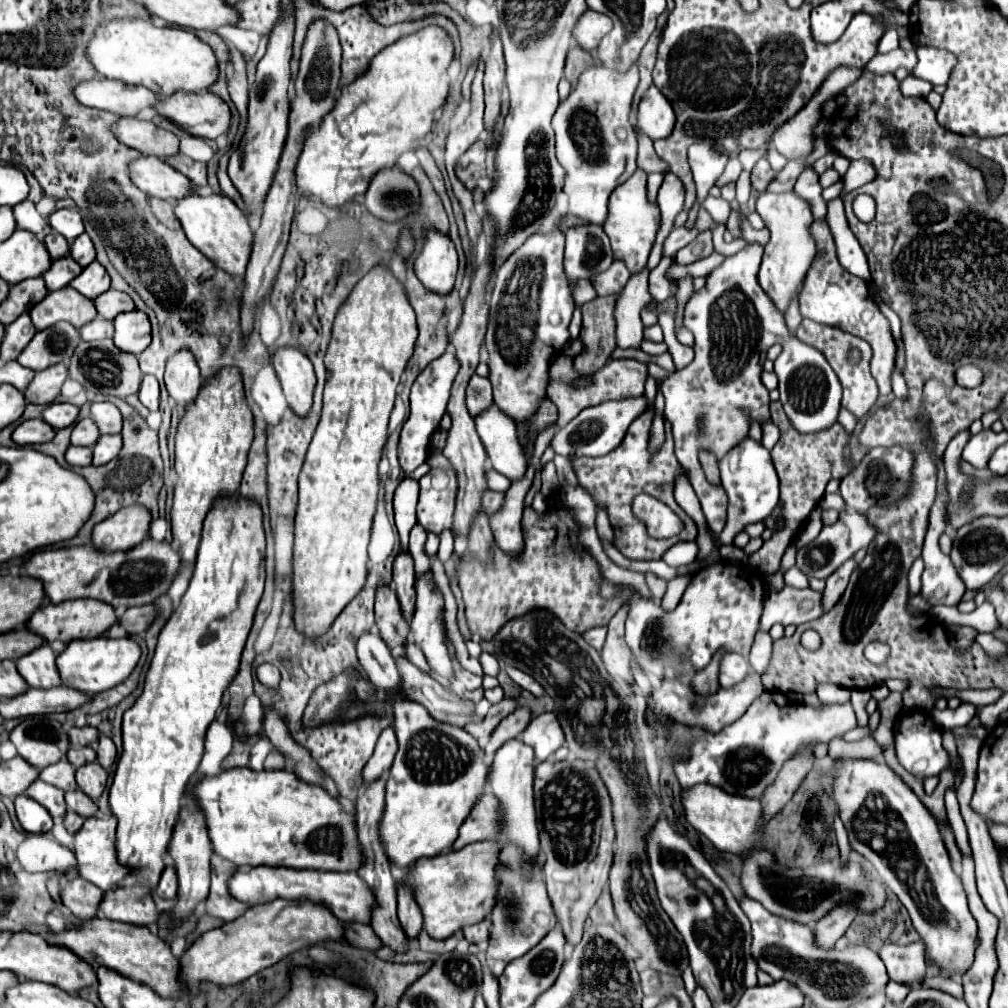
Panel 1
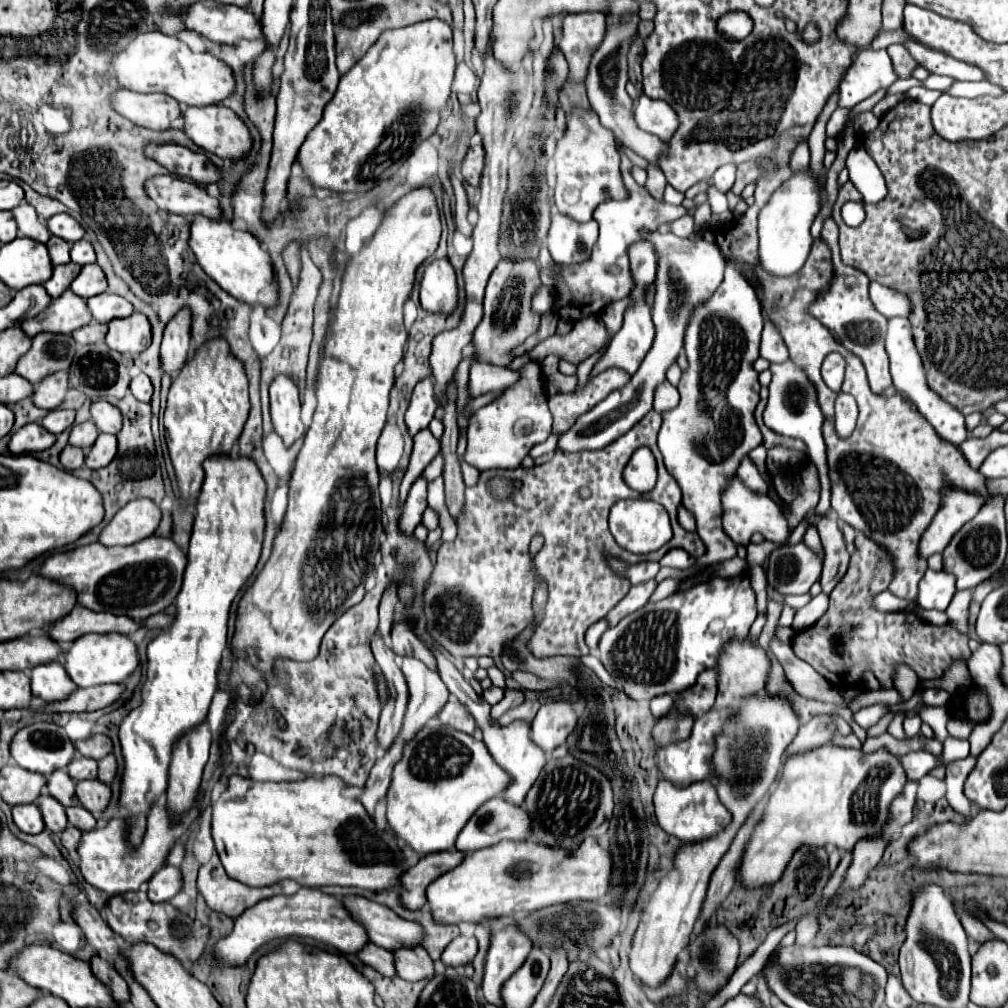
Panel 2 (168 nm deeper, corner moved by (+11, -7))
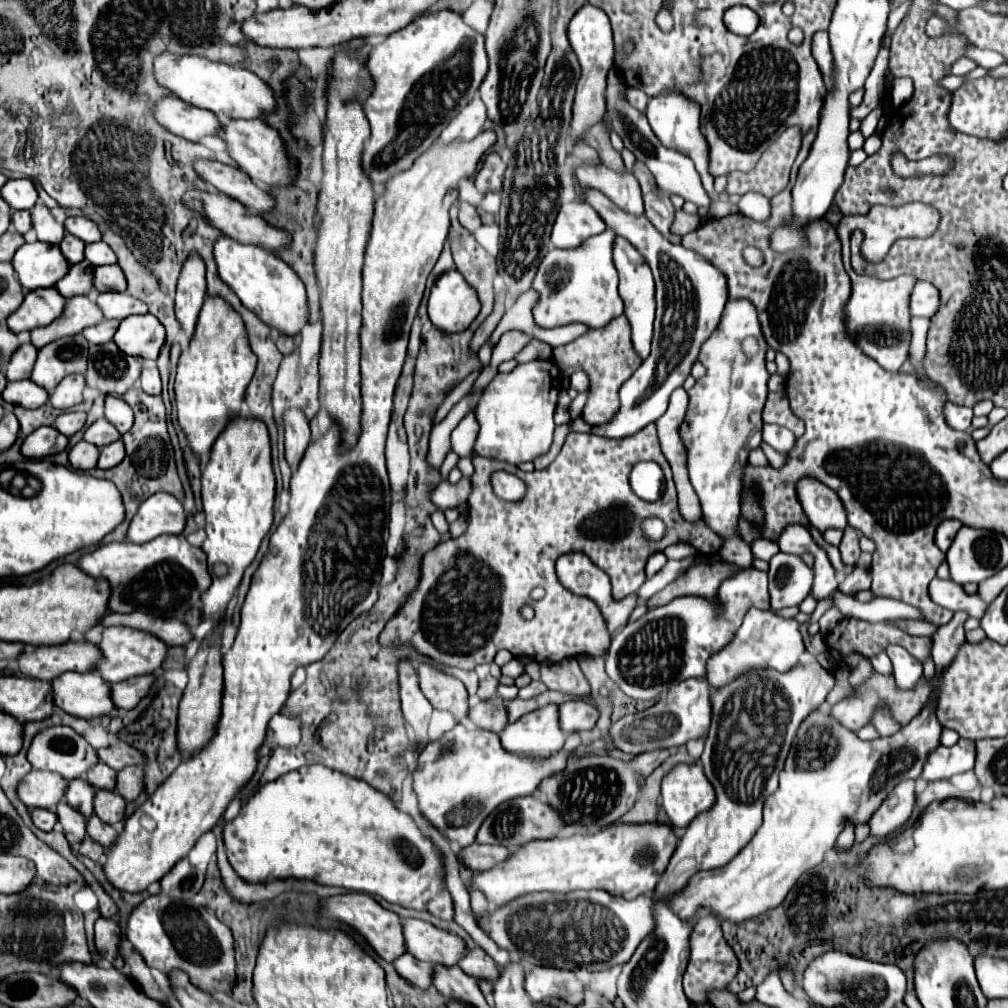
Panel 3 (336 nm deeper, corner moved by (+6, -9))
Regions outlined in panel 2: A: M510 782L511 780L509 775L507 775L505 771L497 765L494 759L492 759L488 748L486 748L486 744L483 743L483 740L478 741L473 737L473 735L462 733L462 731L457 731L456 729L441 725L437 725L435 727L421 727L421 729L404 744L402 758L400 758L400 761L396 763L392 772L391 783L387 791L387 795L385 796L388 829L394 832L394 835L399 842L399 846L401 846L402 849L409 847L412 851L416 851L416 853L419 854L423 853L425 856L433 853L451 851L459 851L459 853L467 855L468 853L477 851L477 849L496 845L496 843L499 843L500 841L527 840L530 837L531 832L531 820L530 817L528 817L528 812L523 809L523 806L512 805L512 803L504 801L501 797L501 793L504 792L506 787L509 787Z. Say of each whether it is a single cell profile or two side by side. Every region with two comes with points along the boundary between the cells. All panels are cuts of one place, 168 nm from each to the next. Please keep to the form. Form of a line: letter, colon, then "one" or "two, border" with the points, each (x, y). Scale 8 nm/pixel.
A: two, border (500, 796), (493, 796), (486, 800), (469, 817), (455, 838), (454, 850)

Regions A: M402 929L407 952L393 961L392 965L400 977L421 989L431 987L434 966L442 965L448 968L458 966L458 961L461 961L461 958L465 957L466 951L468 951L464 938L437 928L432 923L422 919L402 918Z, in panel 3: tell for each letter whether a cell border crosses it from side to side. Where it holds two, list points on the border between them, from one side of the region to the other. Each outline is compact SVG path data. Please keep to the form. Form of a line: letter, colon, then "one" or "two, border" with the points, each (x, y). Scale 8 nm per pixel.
A: two, border (407, 952), (418, 960), (427, 961), (434, 965)

